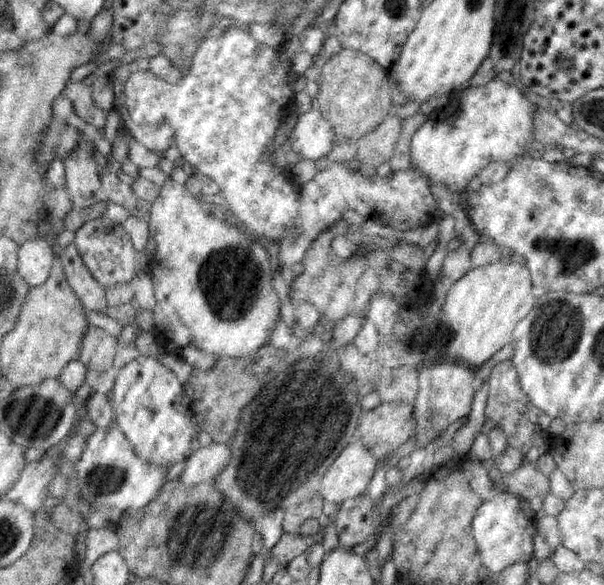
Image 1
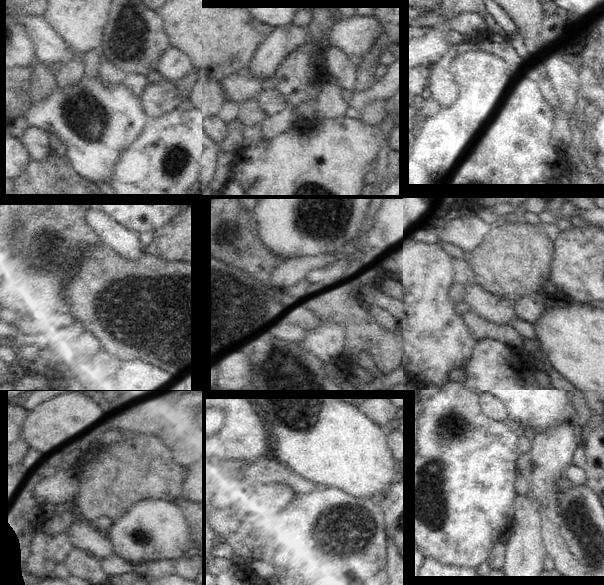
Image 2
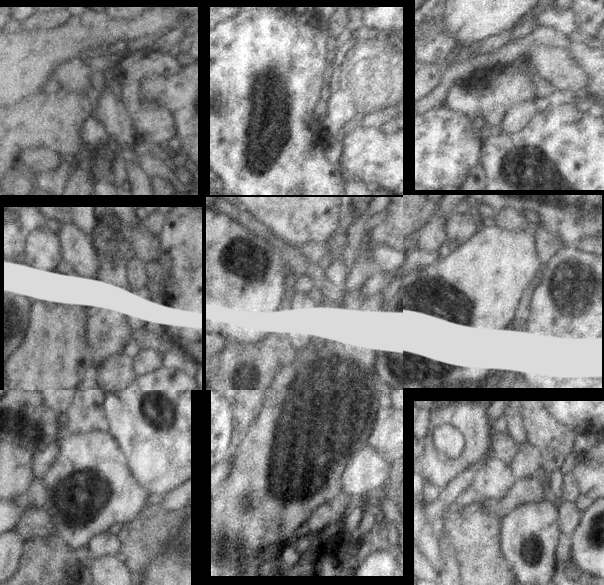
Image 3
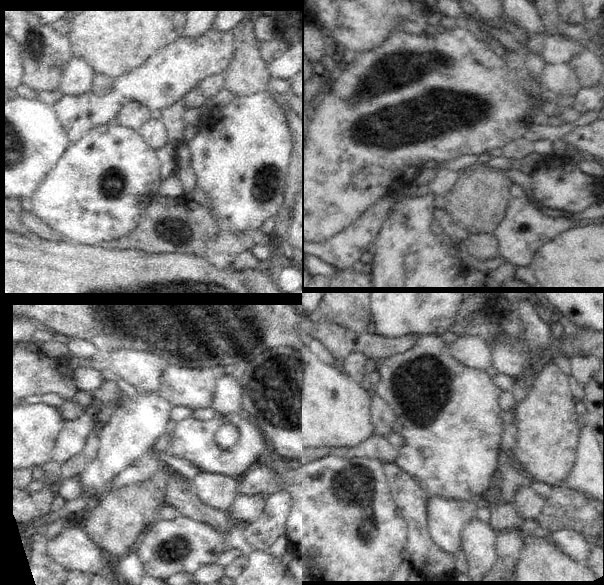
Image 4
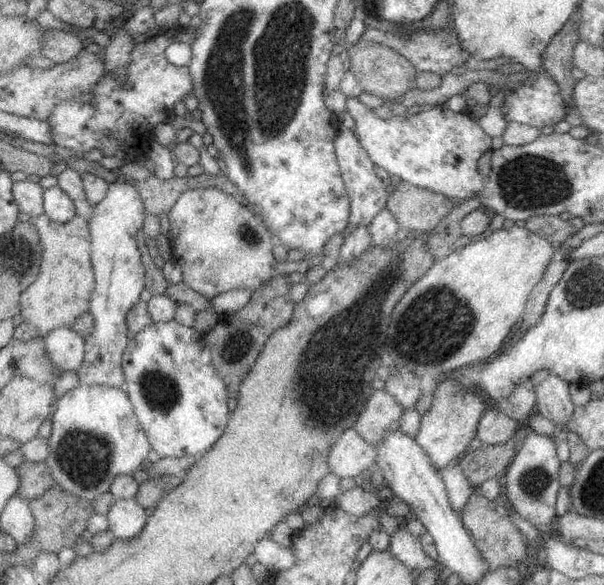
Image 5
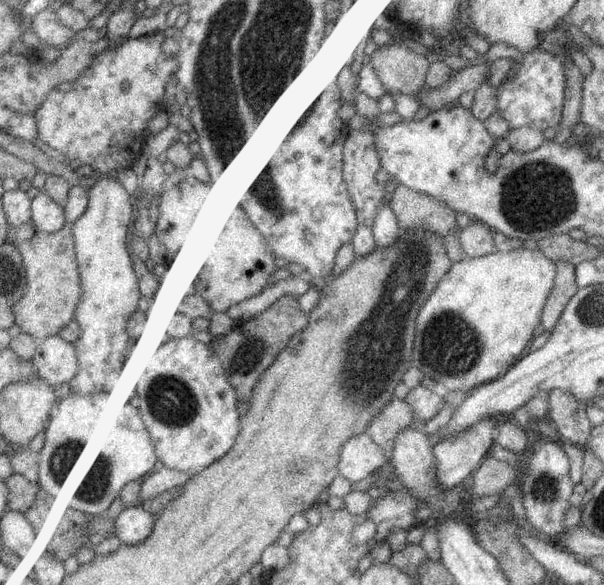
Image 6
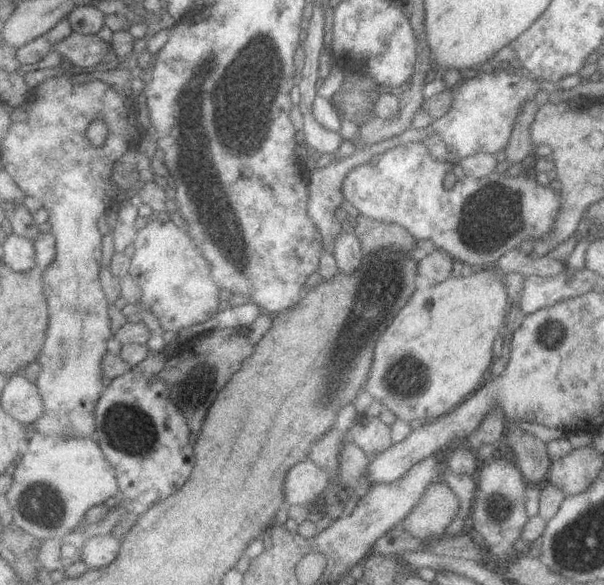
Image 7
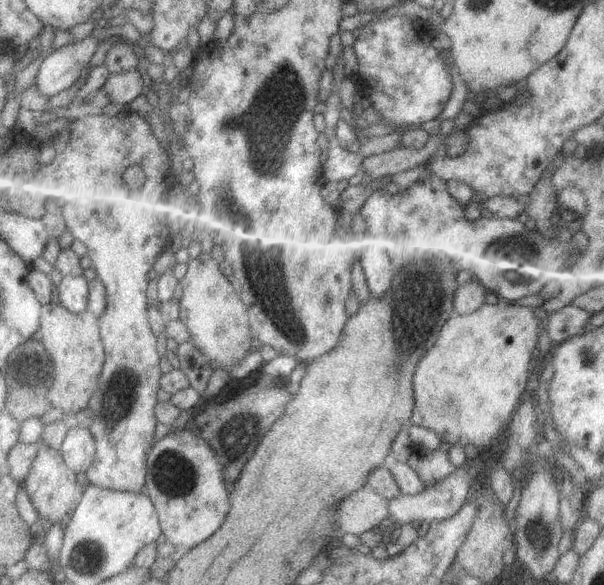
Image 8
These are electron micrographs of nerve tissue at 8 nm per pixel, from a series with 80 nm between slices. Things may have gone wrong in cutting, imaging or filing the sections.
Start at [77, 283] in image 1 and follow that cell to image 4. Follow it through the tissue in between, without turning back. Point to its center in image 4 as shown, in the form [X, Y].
[198, 18]

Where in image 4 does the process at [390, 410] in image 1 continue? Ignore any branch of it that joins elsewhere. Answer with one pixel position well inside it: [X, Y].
[193, 388]

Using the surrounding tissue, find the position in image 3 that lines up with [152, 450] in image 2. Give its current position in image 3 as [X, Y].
[457, 517]

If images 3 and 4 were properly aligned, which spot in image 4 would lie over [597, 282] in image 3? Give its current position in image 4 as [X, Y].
[369, 503]

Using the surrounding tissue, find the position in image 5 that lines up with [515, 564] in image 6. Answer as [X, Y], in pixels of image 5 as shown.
[502, 551]

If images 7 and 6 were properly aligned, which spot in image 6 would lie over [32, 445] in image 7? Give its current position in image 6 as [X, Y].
[60, 408]

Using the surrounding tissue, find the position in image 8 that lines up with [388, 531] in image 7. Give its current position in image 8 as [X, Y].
[456, 560]

